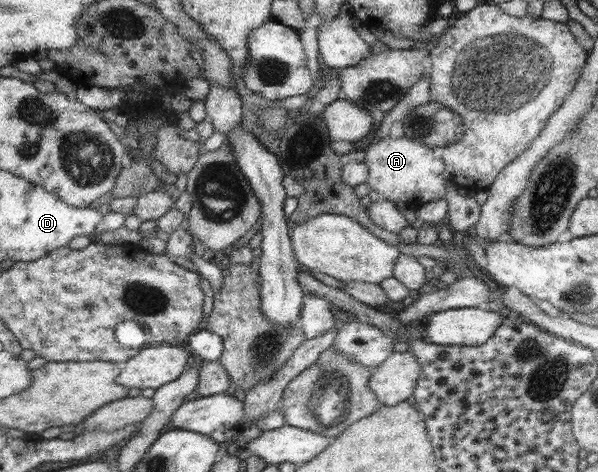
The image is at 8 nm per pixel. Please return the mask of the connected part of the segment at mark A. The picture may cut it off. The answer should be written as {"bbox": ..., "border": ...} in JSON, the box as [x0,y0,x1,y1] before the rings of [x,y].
{"bbox":[365,136,450,204],"border":[[[390,136],[381,139],[376,144],[370,144],[366,151],[365,164],[368,166],[368,179],[365,181],[370,189],[376,191],[381,199],[398,204],[400,200],[420,201],[428,203],[445,197],[444,181],[450,180],[450,172],[446,173],[442,158],[436,159],[424,143],[418,139],[408,137],[392,138]]]}

